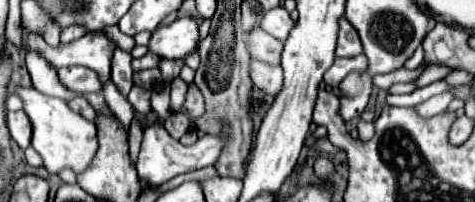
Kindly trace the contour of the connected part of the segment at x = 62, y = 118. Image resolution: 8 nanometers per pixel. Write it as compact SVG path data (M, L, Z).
M18 88L16 94L24 100L24 110L34 128L32 148L40 154L44 168L50 174L58 174L64 168L74 170L74 174L80 174L80 170L86 170L86 164L92 162L98 150L98 136L96 136L94 122L72 112L64 100L44 96L34 88Z

